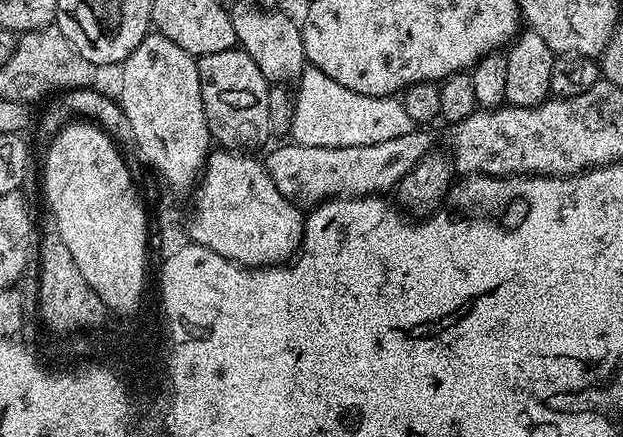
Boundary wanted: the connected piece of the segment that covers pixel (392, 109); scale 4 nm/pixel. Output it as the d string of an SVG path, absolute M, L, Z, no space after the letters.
M311 67L305 68L294 89L294 119L292 120L291 140L306 147L362 147L370 143L386 143L386 139L398 139L399 136L413 132L414 126L410 115L406 115L403 100L391 97L371 97L358 91L350 91L350 87L342 87L342 83L334 83L330 75Z

